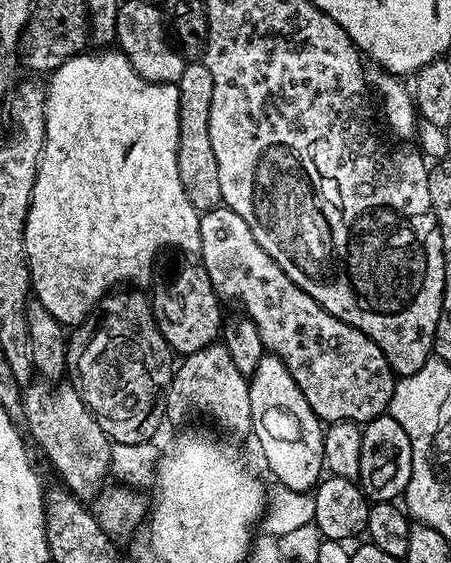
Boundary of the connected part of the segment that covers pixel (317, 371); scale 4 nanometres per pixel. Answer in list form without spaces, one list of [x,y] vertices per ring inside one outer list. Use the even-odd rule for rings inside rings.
[[[225,206],[214,208],[200,215],[199,229],[201,250],[197,256],[205,274],[209,274],[209,282],[213,282],[213,290],[220,301],[240,300],[243,303],[240,304],[242,311],[253,318],[264,349],[285,364],[293,382],[297,382],[301,394],[305,394],[305,402],[309,402],[320,421],[353,420],[362,426],[390,409],[397,377],[391,371],[391,363],[385,354],[381,354],[377,342],[326,312],[316,300],[305,294],[305,290],[297,287],[285,270],[281,270],[281,266],[277,266],[277,262],[273,262],[273,258],[261,250],[261,242],[253,238],[253,230],[249,230],[241,214],[233,214],[233,210]]]

